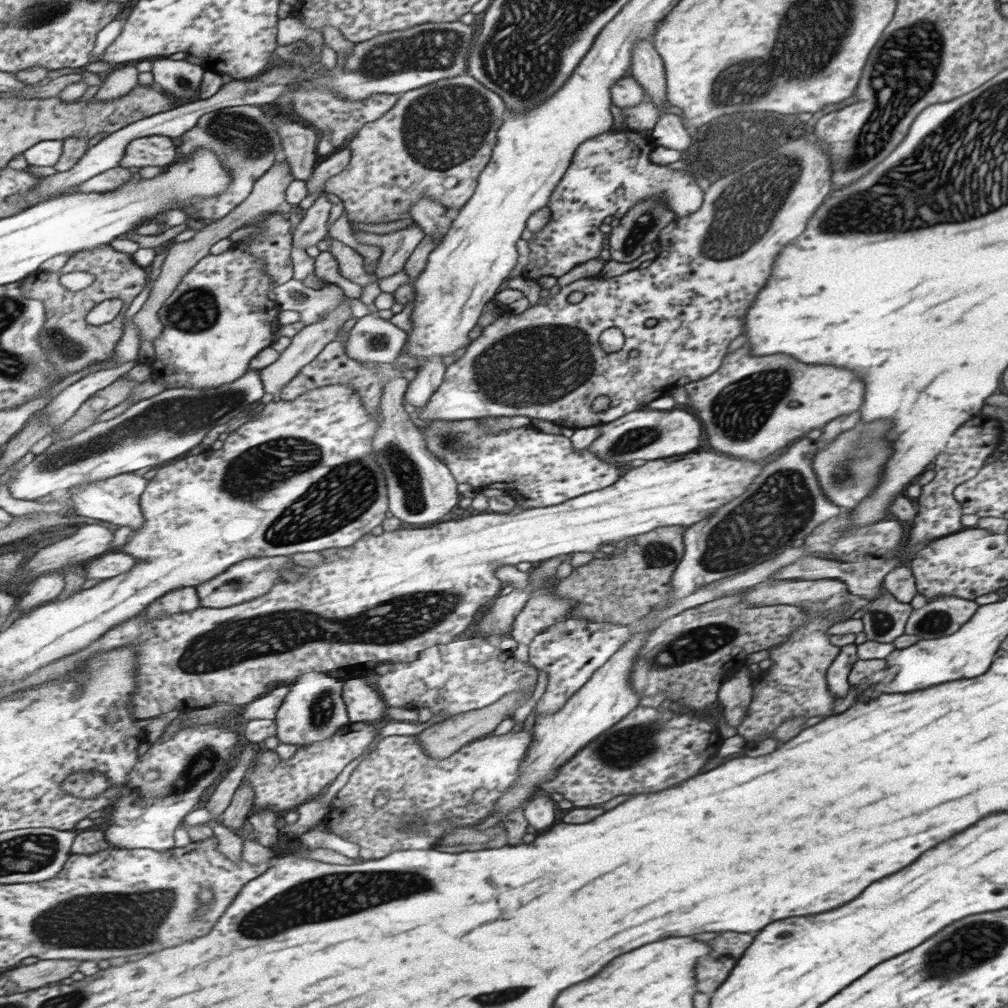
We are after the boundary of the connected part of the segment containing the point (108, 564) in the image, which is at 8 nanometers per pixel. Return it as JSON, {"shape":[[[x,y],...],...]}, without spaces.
{"shape":[[[109,550],[85,564],[85,578],[115,578],[137,566],[137,557],[122,550]]]}

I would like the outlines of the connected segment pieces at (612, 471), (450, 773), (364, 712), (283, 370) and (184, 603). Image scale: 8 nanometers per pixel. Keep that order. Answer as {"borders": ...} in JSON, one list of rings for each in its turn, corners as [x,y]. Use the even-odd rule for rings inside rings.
{"borders":[[[[476,419],[463,420],[459,424],[453,422],[445,423],[435,421],[427,425],[425,442],[428,442],[428,450],[432,451],[437,458],[445,462],[445,466],[452,472],[458,485],[463,485],[468,492],[479,491],[485,488],[501,488],[501,490],[512,493],[514,497],[531,496],[537,507],[548,507],[559,505],[569,499],[596,490],[601,490],[619,480],[619,470],[615,465],[605,463],[604,460],[596,458],[591,450],[583,448],[577,450],[572,446],[572,440],[565,436],[555,434],[543,434],[529,427],[512,429],[509,432],[499,432],[493,435],[481,427]]],[[[521,730],[498,736],[482,736],[477,741],[471,741],[451,756],[437,759],[428,755],[424,747],[413,736],[389,735],[381,738],[373,751],[361,760],[349,773],[347,782],[331,800],[327,826],[337,826],[341,834],[349,834],[347,842],[355,842],[359,847],[357,858],[385,858],[393,850],[427,850],[433,848],[439,838],[443,838],[453,826],[473,826],[484,820],[496,802],[516,784],[520,778],[520,766],[524,762],[530,746],[532,732]],[[383,794],[389,798],[388,804],[379,808],[376,797]],[[401,826],[409,826],[411,836],[401,836]]],[[[359,676],[345,680],[343,695],[349,722],[352,725],[366,724],[385,714],[383,708],[387,708],[387,706],[381,702],[379,692],[369,688],[367,684],[369,683]]],[[[345,296],[343,302],[337,306],[335,312],[327,314],[325,318],[317,320],[315,324],[309,324],[309,326],[303,328],[298,335],[295,335],[295,337],[291,339],[290,345],[279,354],[279,358],[271,365],[260,370],[265,393],[269,393],[275,397],[279,396],[281,391],[297,377],[297,374],[299,374],[307,364],[311,364],[329,343],[336,340],[339,329],[345,324],[345,320],[349,318],[351,318],[350,301],[349,298]]],[[[195,588],[175,589],[149,605],[147,615],[153,618],[161,617],[163,613],[193,612],[201,608],[201,598],[197,594]]]]}

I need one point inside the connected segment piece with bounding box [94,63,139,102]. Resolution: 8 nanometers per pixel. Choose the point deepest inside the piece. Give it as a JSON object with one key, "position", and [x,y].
{"position":[120,82]}

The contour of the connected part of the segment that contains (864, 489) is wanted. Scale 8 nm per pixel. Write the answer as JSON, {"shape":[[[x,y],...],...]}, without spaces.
{"shape":[[[861,422],[854,426],[853,430],[839,434],[839,438],[833,440],[831,446],[818,444],[817,451],[812,457],[811,469],[815,473],[821,493],[825,494],[829,501],[835,503],[842,511],[857,508],[855,504],[859,500],[865,500],[865,496],[873,492],[873,486],[879,478],[879,470],[883,468],[883,462],[887,460],[887,454],[891,452],[891,448],[881,438],[881,434],[887,430],[887,424],[883,422],[863,424]]]}

